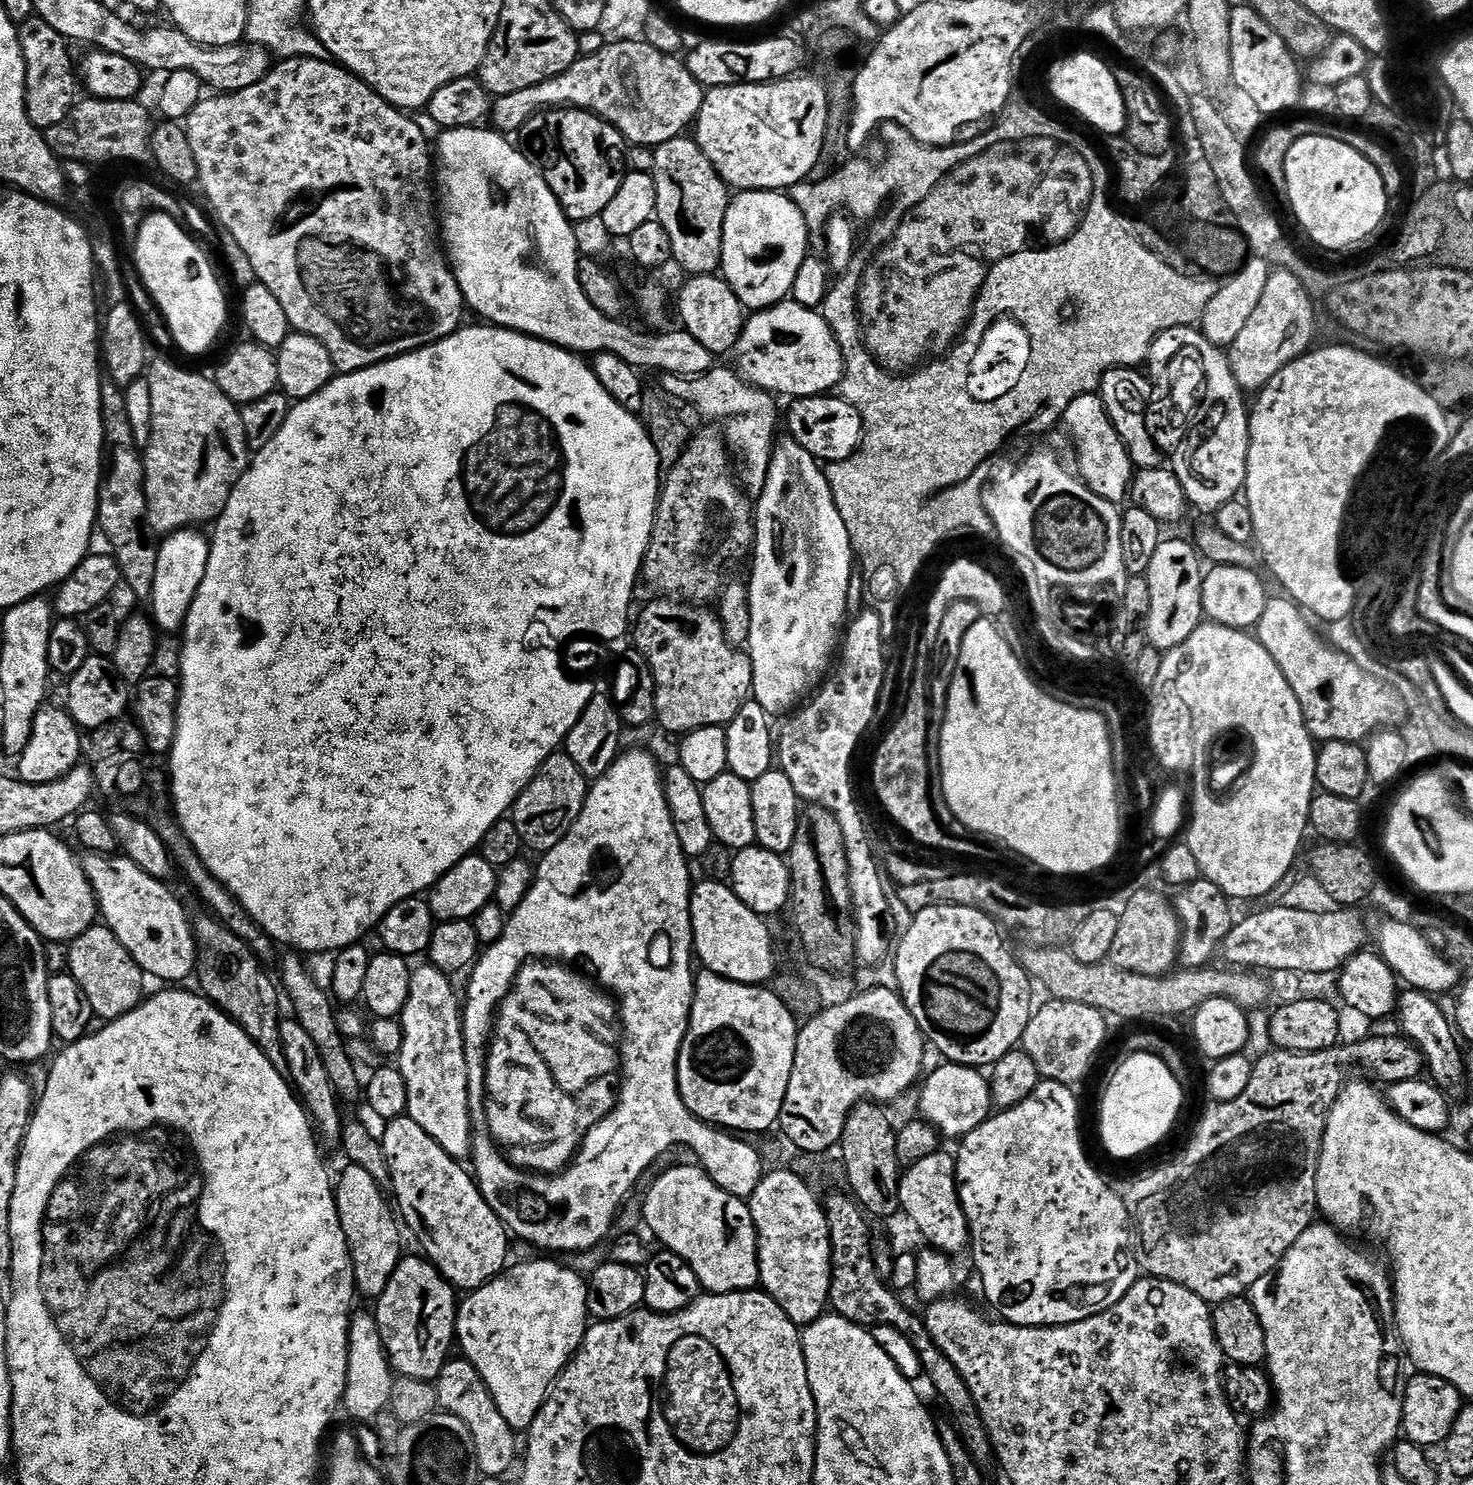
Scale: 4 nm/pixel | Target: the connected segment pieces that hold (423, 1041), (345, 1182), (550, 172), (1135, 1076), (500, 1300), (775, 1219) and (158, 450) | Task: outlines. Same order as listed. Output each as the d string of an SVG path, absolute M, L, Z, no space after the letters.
M430 962L412 973L410 994L404 1011L400 1013L400 1031L404 1040L400 1043L398 1067L406 1078L408 1094L407 1116L446 1154L455 1160L467 1161L472 1152L472 1104L468 1101L468 1058L464 1049L464 1022L462 1000L456 997L453 981Z
M349 1163L335 1185L336 1209L346 1234L346 1242L356 1275L356 1291L361 1297L378 1298L386 1290L394 1270L400 1265L400 1228L389 1197L361 1166Z
M549 108L530 118L518 136L524 139L527 155L540 169L569 220L597 219L610 206L610 198L618 194L618 186L624 181L630 149L614 125L581 108Z
M1133 1052L1116 1068L1108 1080L1104 1101L1100 1104L1100 1140L1116 1160L1132 1160L1156 1148L1172 1132L1184 1108L1185 1085L1162 1062L1150 1054Z
M544 1258L548 1260L532 1260L529 1264L520 1264L517 1268L509 1267L507 1271L490 1281L489 1284L483 1284L482 1287L469 1291L468 1296L459 1301L456 1314L456 1340L458 1348L461 1348L463 1359L468 1360L478 1370L480 1377L486 1382L498 1410L502 1410L502 1418L511 1428L517 1430L527 1430L532 1427L534 1418L542 1410L542 1406L548 1400L548 1394L552 1391L553 1384L560 1378L560 1373L568 1367L572 1357L580 1351L580 1345L584 1343L584 1335L590 1327L590 1317L588 1314L588 1286L585 1277L580 1277L572 1268L567 1268L564 1264L555 1264L555 1259Z
M772 1170L760 1179L754 1194L747 1197L746 1203L756 1227L756 1253L760 1259L760 1284L763 1291L772 1296L778 1306L782 1306L782 1310L795 1324L812 1324L829 1311L832 1286L832 1243L828 1216L824 1213L821 1197L791 1170Z
M153 359L146 369L146 378L150 382L150 403L152 407L152 433L148 439L146 447L143 449L143 461L145 470L145 494L146 502L149 506L149 526L157 537L169 536L171 532L183 532L186 528L196 528L211 525L226 510L226 502L230 502L230 494L234 486L242 478L242 474L247 472L250 463L250 449L246 442L246 430L242 430L242 418L240 408L231 400L226 398L226 394L220 389L219 383L215 379L207 380L204 376L199 376L196 372L187 372L184 368L179 368L176 364L171 364L168 360Z

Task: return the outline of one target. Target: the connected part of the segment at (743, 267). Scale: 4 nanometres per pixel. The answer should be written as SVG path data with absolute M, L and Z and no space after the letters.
M736 192L729 199L728 209L726 210L726 222L724 223L724 241L722 242L722 258L720 259L720 268L722 275L728 284L734 290L734 294L748 310L759 310L762 308L772 308L775 304L785 303L792 295L792 287L794 286L794 278L798 278L798 270L802 270L802 262L810 255L808 248L808 239L810 233L808 230L806 218L803 212L793 202L791 195L784 192Z

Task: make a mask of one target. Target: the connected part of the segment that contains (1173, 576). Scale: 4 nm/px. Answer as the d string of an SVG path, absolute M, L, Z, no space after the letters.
M1161 539L1158 550L1154 550L1154 558L1150 558L1150 566L1146 577L1150 586L1150 608L1146 619L1148 626L1147 643L1153 648L1159 648L1162 653L1169 652L1171 648L1177 648L1205 619L1202 610L1202 582L1204 581L1205 569L1202 565L1202 557L1191 543L1184 540Z

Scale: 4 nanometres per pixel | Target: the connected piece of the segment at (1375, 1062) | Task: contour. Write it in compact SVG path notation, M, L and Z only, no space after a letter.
M1397 1034L1397 1036L1372 1036L1369 1040L1360 1040L1357 1044L1350 1045L1349 1048L1344 1047L1327 1048L1310 1054L1268 1050L1268 1053L1260 1061L1257 1059L1253 1063L1250 1086L1246 1086L1246 1090L1242 1090L1242 1094L1238 1094L1238 1098L1234 1098L1230 1102L1209 1103L1210 1106L1205 1110L1204 1117L1196 1124L1196 1133L1193 1134L1192 1141L1185 1146L1184 1153L1177 1160L1170 1161L1165 1168L1156 1168L1153 1172L1138 1177L1136 1181L1124 1180L1121 1184L1117 1183L1115 1185L1116 1193L1122 1198L1122 1202L1128 1211L1129 1221L1134 1225L1134 1232L1138 1237L1140 1267L1149 1277L1169 1280L1178 1286L1186 1286L1186 1290L1198 1294L1198 1298L1207 1300L1209 1305L1215 1306L1223 1303L1224 1300L1243 1297L1245 1294L1251 1293L1254 1282L1258 1282L1258 1278L1276 1271L1277 1266L1282 1262L1282 1258L1294 1246L1294 1242L1298 1242L1298 1238L1302 1238L1305 1230L1317 1219L1316 1175L1318 1174L1318 1162L1322 1154L1324 1131L1328 1125L1330 1110L1349 1079L1348 1071L1355 1064L1361 1064L1366 1071L1381 1076L1386 1082L1385 1085L1391 1086L1398 1082L1421 1079L1426 1068L1425 1057L1420 1052L1419 1047L1400 1034Z

